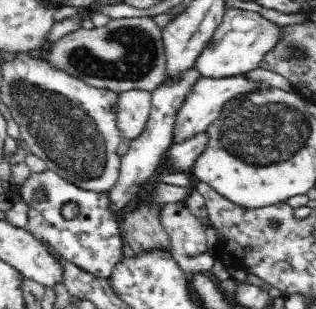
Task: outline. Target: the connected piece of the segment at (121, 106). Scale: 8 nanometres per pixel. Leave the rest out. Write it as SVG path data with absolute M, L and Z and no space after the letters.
M131 89L118 93L115 106L117 128L127 143L146 131L151 113L151 91Z

